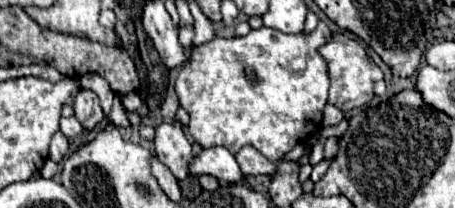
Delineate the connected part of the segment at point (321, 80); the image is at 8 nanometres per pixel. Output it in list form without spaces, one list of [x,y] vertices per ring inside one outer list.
[[[322,22],[310,35],[286,35],[278,29],[260,27],[258,31],[250,31],[246,37],[216,37],[206,45],[194,47],[190,61],[182,67],[176,79],[178,99],[190,113],[188,133],[202,147],[222,145],[230,149],[230,153],[238,153],[244,145],[254,145],[270,161],[284,159],[284,155],[300,143],[300,137],[310,137],[322,123],[322,109],[328,101],[328,69],[316,49],[326,41],[326,37],[330,37],[330,29]]]

